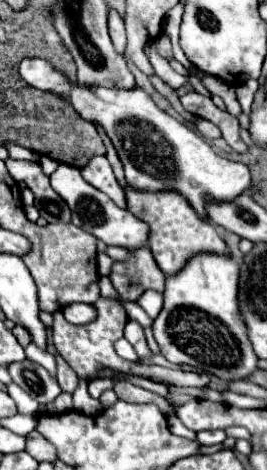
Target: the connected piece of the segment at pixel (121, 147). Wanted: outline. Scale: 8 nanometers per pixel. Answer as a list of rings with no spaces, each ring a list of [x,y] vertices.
[[[23,59],[19,63],[19,75],[31,87],[63,97],[71,107],[75,107],[81,119],[99,125],[111,139],[123,163],[125,179],[133,189],[179,191],[203,217],[205,195],[211,195],[217,201],[231,201],[249,189],[251,175],[243,163],[219,157],[193,129],[159,109],[157,103],[141,87],[107,89],[73,85],[59,69],[55,69],[45,59]]]

